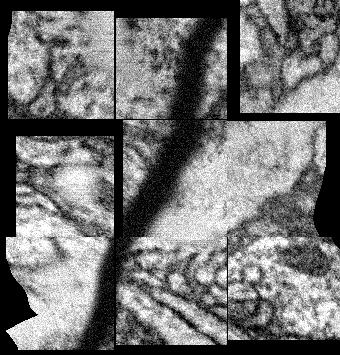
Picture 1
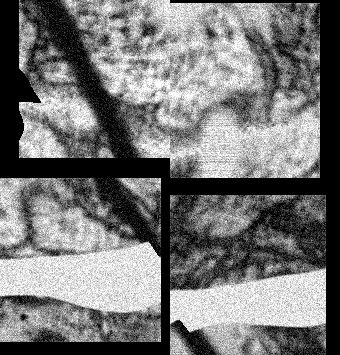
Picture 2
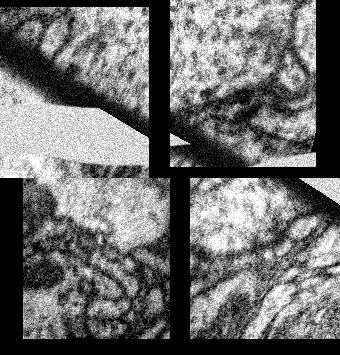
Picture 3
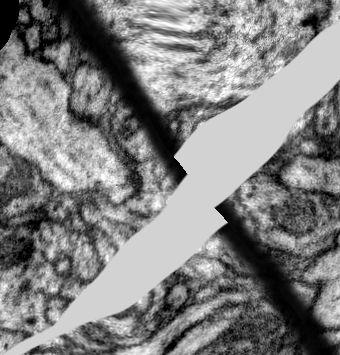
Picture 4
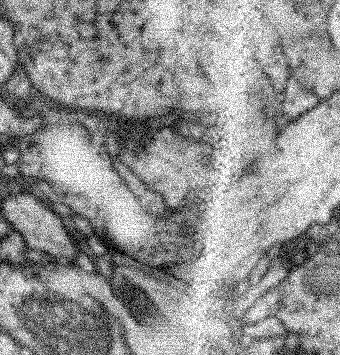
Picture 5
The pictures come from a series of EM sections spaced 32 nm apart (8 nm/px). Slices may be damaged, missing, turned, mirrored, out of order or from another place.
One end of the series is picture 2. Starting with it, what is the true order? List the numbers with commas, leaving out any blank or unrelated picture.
2, 4, 1, 3, 5

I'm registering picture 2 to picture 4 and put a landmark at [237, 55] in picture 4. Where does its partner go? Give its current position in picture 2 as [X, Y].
[94, 42]

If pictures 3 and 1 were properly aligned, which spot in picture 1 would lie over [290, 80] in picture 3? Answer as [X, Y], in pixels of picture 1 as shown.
[43, 112]

